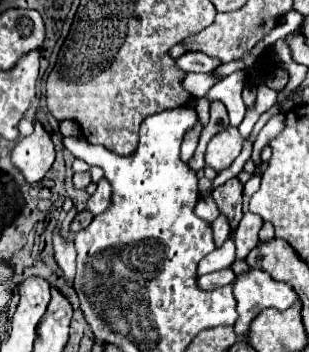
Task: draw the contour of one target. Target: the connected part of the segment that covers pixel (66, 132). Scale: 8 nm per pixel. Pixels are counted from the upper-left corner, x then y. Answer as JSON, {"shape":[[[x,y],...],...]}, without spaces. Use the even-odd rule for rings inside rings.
{"shape":[[[64,120],[59,123],[59,131],[64,137],[76,137],[81,135],[81,128],[78,123],[72,120]]]}

